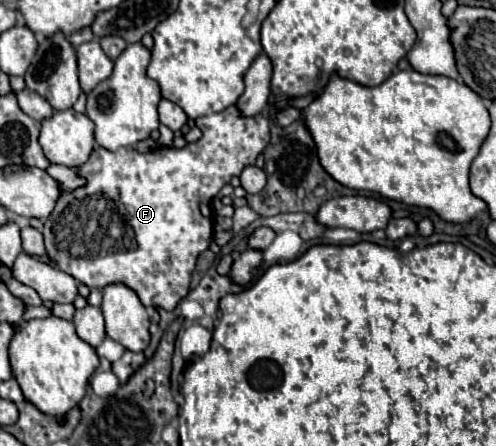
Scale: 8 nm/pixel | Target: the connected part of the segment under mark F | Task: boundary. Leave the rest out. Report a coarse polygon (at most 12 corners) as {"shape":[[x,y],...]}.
{"shape":[[264,114],[202,138],[96,146],[42,234],[88,288],[174,310],[212,198],[270,142]]}

